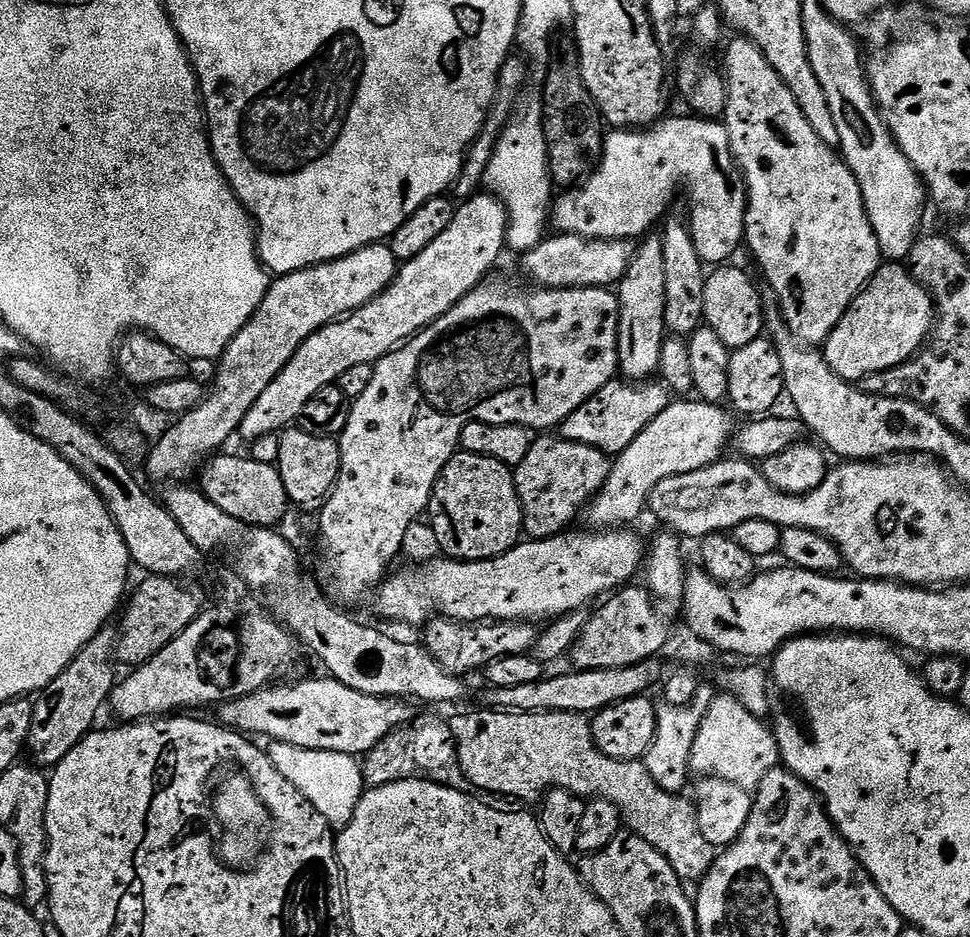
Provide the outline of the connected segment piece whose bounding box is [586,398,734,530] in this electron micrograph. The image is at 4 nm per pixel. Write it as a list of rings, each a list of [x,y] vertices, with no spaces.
[[[680,398],[668,403],[666,410],[662,410],[662,414],[658,414],[658,418],[654,418],[654,422],[650,422],[650,426],[646,426],[646,430],[642,430],[642,434],[638,434],[638,438],[634,438],[634,442],[630,442],[630,446],[626,446],[626,450],[622,450],[622,454],[612,460],[612,469],[602,490],[592,497],[586,508],[591,527],[596,530],[616,530],[621,526],[631,525],[628,524],[631,520],[645,515],[648,498],[654,486],[658,486],[658,482],[678,474],[690,474],[694,470],[702,470],[716,463],[725,455],[730,444],[734,431],[731,415],[733,416],[733,413],[727,407],[708,404],[699,398]]]

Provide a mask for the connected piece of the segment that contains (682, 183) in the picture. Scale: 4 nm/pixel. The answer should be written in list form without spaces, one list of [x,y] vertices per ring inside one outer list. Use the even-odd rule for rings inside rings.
[[[687,115],[676,116],[673,120],[665,119],[643,130],[609,131],[604,138],[600,162],[587,179],[575,190],[565,191],[555,197],[550,213],[551,227],[565,236],[581,236],[587,240],[631,241],[632,236],[640,238],[651,233],[655,229],[652,227],[656,223],[657,227],[665,219],[666,213],[673,207],[672,199],[676,191],[684,187],[688,191],[687,211],[690,213],[694,246],[701,260],[708,266],[720,266],[731,261],[728,259],[745,243],[744,215],[748,209],[748,193],[744,177],[740,175],[736,161],[732,158],[730,138],[723,123],[716,118]]]

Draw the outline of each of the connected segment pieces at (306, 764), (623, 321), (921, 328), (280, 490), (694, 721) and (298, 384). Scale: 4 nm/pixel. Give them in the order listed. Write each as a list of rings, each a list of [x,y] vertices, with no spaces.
[[[273,743],[267,749],[270,762],[278,766],[289,782],[294,782],[302,795],[326,822],[330,822],[333,830],[345,828],[354,818],[354,810],[358,802],[364,796],[366,785],[360,773],[360,760],[354,756],[338,754],[330,750],[306,750],[302,746],[290,746],[289,744]]]
[[[645,235],[635,245],[632,263],[629,264],[626,274],[618,285],[618,299],[620,301],[618,372],[621,377],[629,381],[644,382],[657,375],[660,367],[660,351],[666,339],[664,326],[666,274],[662,267],[662,242],[659,235]]]
[[[884,262],[854,298],[846,314],[822,345],[824,360],[838,378],[863,382],[876,372],[890,370],[919,352],[934,323],[934,305],[922,287],[900,262]]]
[[[217,454],[207,461],[206,467],[199,473],[199,491],[208,496],[214,506],[226,510],[226,514],[238,518],[243,524],[275,529],[276,523],[290,512],[286,486],[282,486],[282,478],[276,465],[254,461],[244,456],[243,460],[240,456],[224,455]]]
[[[704,680],[695,690],[694,698],[686,706],[673,706],[663,700],[655,703],[655,736],[651,740],[651,745],[648,747],[642,763],[646,765],[651,777],[667,792],[680,794],[685,791],[684,788],[691,773],[694,740],[697,737],[698,728],[717,694],[717,687],[708,683],[708,680]]]
[[[475,194],[461,203],[452,213],[450,226],[412,260],[399,265],[396,277],[366,306],[322,326],[298,346],[294,358],[262,390],[262,395],[242,418],[239,439],[251,442],[263,435],[281,433],[295,425],[302,414],[302,406],[326,386],[339,382],[350,366],[375,365],[376,361],[393,352],[416,333],[433,324],[446,310],[450,310],[470,290],[479,285],[488,271],[506,252],[507,216],[496,197]]]

